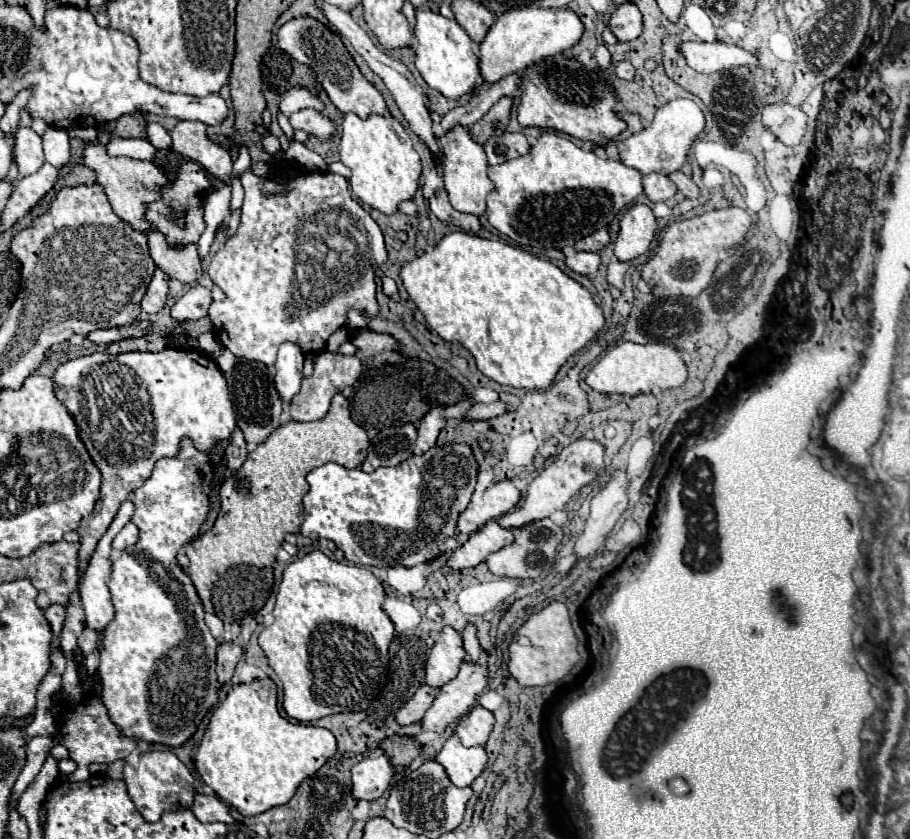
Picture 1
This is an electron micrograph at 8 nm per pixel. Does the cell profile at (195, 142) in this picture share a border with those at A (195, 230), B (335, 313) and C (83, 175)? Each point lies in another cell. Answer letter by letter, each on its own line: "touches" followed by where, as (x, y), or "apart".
A: touches (198, 164)
B: touches (243, 191)
C: apart

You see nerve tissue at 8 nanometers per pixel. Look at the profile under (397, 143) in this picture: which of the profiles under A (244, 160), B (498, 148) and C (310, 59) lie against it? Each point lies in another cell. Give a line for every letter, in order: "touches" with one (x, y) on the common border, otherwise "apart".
A: apart
B: apart
C: touches (367, 116)

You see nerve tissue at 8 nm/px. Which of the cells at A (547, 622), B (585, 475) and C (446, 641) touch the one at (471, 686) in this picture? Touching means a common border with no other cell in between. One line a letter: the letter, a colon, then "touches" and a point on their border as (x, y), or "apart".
A: apart
B: apart
C: touches (454, 677)

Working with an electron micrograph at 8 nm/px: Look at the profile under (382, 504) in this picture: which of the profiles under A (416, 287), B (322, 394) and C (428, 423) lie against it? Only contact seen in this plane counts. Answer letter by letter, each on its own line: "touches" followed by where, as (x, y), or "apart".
A: apart
B: apart
C: touches (426, 451)

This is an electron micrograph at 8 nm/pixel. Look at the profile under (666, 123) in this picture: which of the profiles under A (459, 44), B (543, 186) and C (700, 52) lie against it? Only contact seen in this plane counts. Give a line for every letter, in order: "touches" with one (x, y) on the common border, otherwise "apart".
A: apart
B: touches (631, 167)
C: apart

